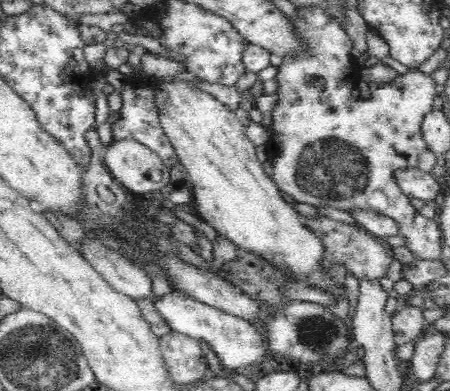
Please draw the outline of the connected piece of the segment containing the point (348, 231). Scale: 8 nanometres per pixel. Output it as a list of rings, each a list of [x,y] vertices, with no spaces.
[[[316,216],[304,219],[305,224],[320,238],[326,250],[323,263],[332,265],[334,262],[344,263],[348,272],[360,279],[379,279],[384,277],[392,256],[386,251],[380,238],[368,233],[362,227],[350,225],[342,221],[330,219],[328,216]]]

